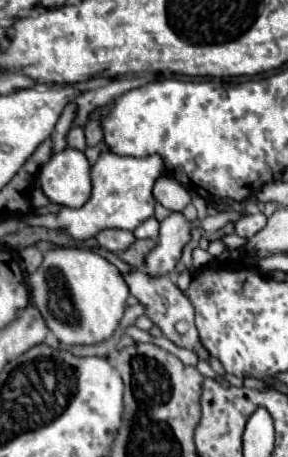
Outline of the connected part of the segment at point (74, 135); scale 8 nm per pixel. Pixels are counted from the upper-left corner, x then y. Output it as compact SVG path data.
M71 128L67 134L67 146L75 150L85 150L85 134L83 128Z

